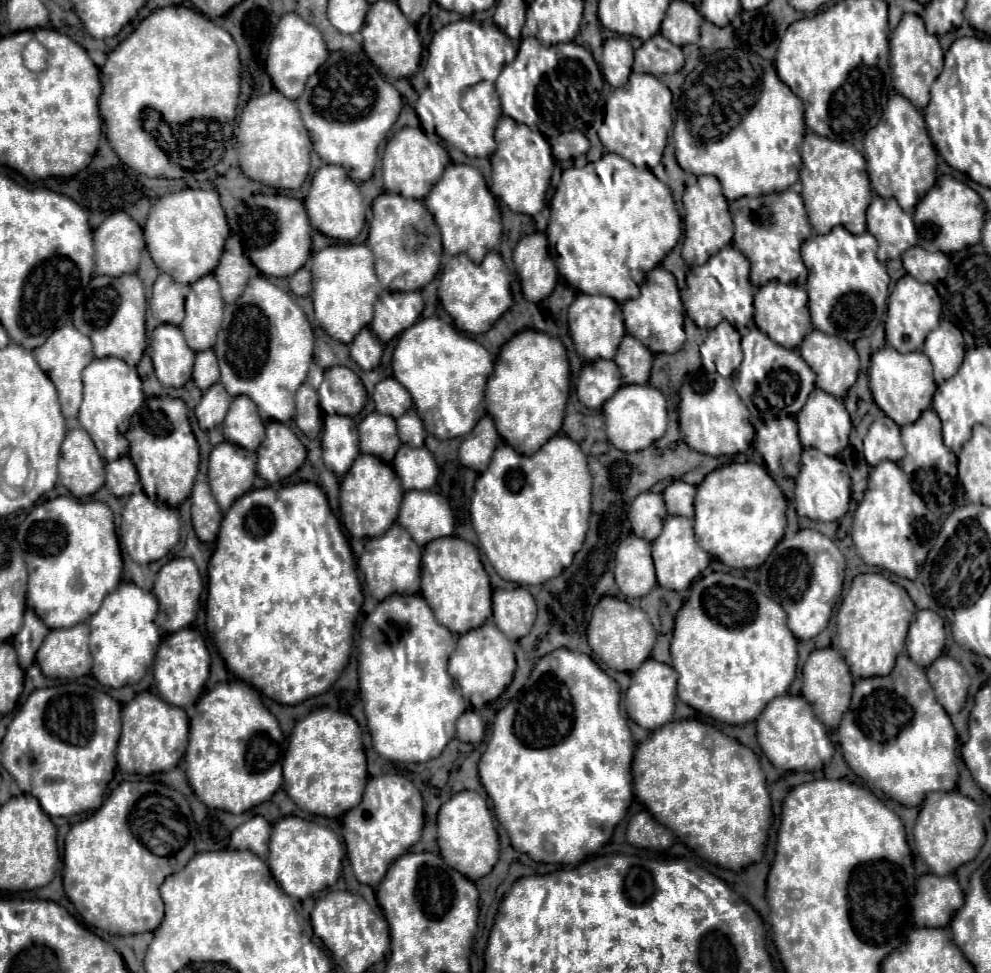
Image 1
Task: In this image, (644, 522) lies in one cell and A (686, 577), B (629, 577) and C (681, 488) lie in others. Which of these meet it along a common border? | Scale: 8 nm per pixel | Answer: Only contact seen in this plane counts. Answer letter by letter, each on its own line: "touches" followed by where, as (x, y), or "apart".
A: touches (661, 529)
B: touches (640, 537)
C: touches (664, 503)

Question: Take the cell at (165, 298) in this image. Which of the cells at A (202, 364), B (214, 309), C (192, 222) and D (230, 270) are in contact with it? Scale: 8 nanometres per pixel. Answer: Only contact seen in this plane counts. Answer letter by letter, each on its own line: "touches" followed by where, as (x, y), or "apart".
A: apart
B: touches (184, 304)
C: touches (174, 279)
D: apart

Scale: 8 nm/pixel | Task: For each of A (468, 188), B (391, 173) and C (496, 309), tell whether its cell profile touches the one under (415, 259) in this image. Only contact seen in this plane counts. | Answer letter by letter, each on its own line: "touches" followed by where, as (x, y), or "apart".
A: touches (436, 225)
B: touches (408, 198)
C: touches (439, 269)

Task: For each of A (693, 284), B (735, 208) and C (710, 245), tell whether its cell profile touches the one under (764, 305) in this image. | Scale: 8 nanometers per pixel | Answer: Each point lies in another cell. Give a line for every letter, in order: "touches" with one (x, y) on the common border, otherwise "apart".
A: touches (753, 305)
B: touches (781, 282)
C: apart

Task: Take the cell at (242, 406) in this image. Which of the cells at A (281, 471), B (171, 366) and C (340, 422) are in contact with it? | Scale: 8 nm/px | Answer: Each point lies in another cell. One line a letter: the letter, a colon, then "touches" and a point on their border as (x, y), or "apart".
A: touches (264, 436)
B: apart
C: apart

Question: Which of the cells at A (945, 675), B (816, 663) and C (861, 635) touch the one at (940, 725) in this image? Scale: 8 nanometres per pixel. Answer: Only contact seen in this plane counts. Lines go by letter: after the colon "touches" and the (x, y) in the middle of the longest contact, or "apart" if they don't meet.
A: touches (936, 699)
B: touches (849, 704)
C: touches (881, 675)

